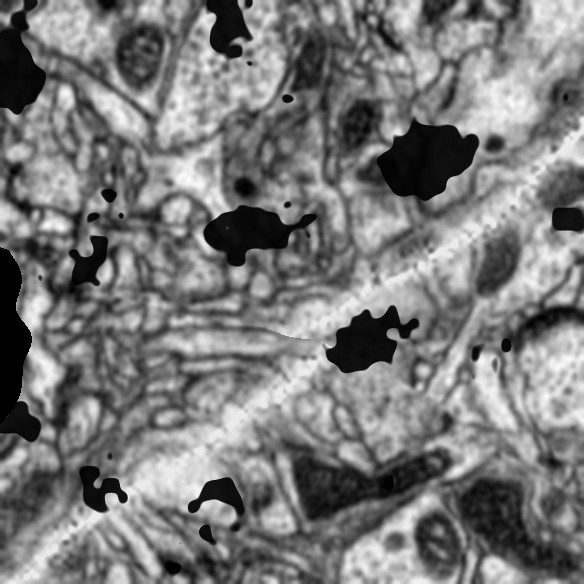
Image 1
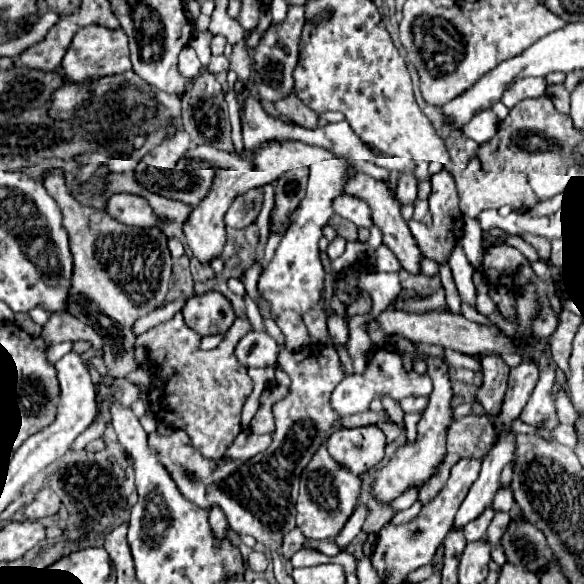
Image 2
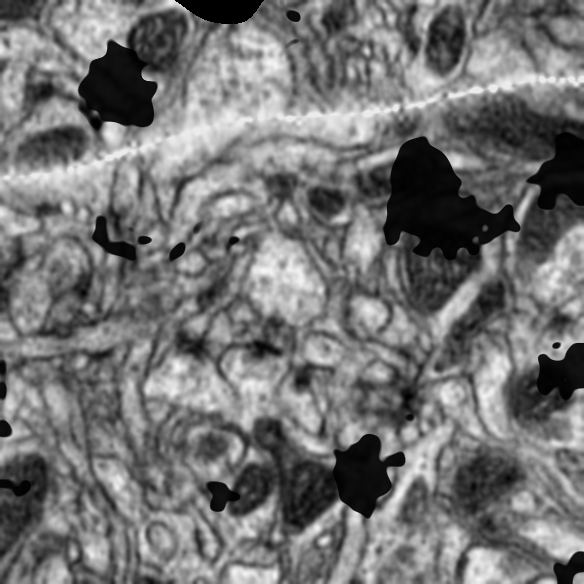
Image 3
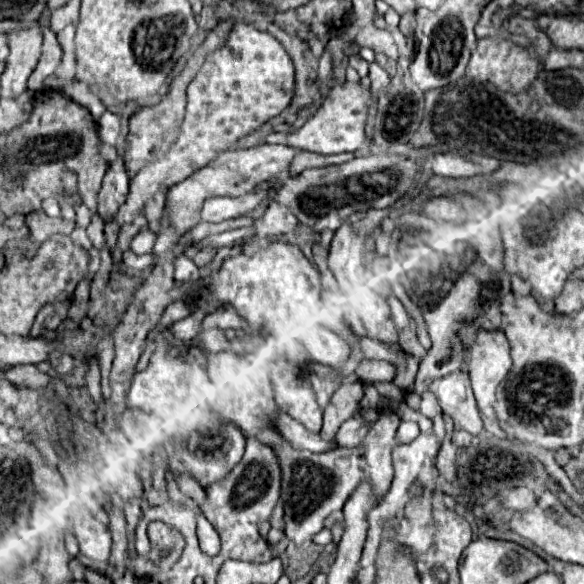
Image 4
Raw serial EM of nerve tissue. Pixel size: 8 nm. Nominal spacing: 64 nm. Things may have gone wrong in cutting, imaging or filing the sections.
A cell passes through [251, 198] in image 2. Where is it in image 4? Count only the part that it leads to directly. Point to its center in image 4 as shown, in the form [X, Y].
[322, 198]

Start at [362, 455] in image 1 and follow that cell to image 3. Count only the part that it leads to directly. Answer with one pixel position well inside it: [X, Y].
[316, 445]

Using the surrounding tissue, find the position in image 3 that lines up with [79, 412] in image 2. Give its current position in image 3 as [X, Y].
[492, 412]

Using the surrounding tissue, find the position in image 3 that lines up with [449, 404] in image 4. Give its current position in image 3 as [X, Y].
[450, 407]

